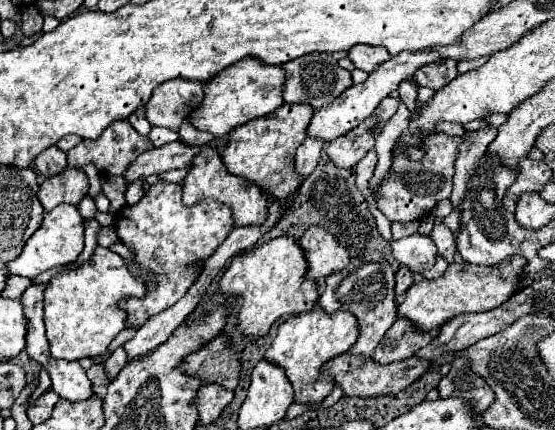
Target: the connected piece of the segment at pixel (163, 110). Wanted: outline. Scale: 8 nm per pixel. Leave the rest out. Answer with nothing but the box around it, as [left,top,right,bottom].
[146,80,204,132]

